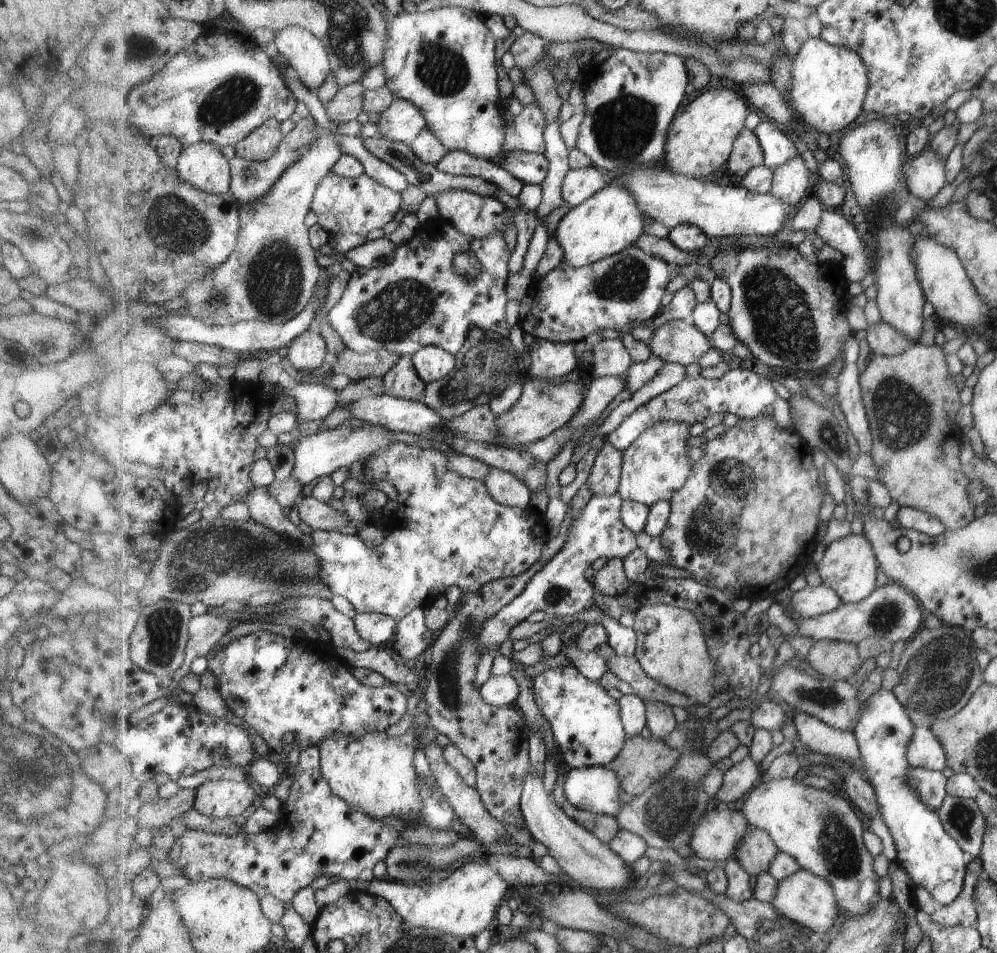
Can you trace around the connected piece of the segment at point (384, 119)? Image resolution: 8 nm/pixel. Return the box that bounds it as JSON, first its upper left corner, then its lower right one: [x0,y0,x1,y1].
[378,98,427,144]

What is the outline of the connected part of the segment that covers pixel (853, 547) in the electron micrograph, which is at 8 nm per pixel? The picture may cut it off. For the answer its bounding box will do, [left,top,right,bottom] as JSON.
[817,533,880,603]

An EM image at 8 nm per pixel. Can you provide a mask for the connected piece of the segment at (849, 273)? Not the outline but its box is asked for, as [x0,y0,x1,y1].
[815,208,874,284]

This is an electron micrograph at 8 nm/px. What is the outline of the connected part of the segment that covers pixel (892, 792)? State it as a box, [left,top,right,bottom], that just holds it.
[853,690,974,906]

